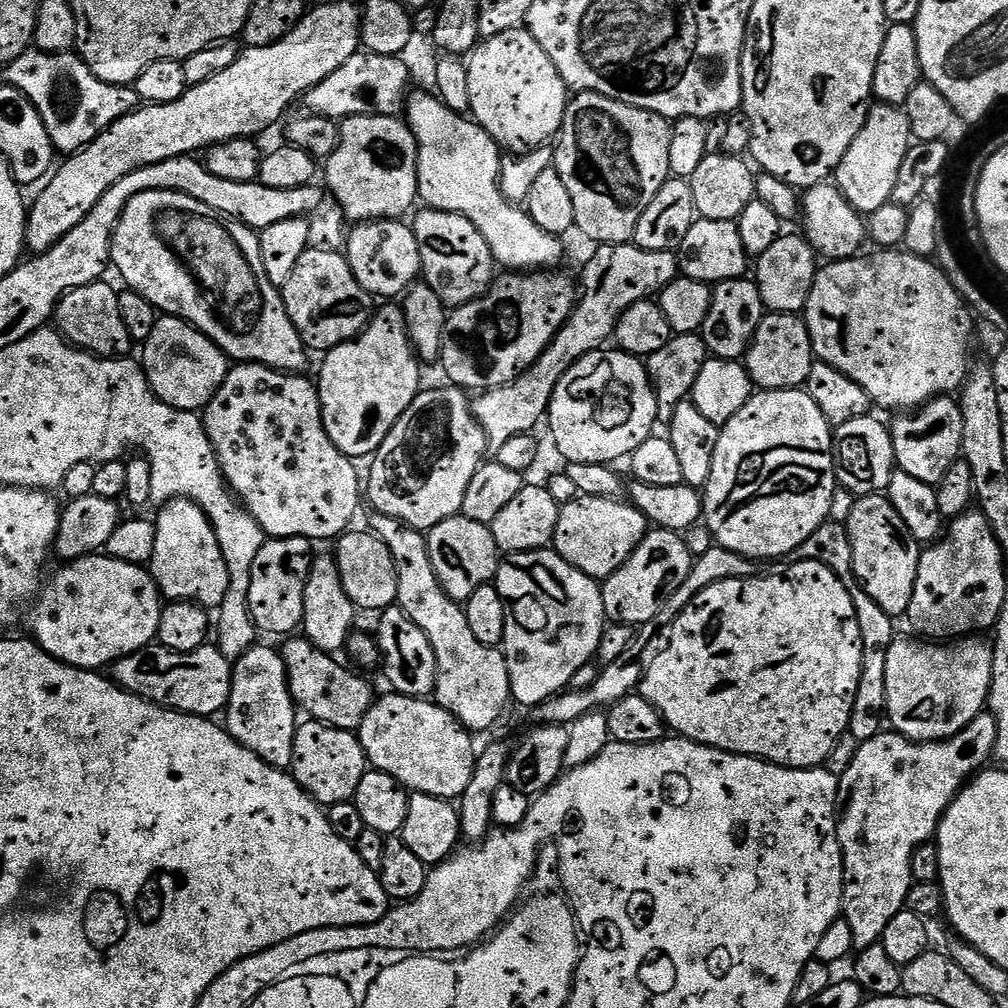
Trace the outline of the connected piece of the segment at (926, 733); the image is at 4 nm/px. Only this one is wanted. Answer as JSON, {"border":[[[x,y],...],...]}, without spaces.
{"border":[[[924,638],[916,640],[893,639],[890,654],[886,654],[886,698],[888,699],[887,719],[891,727],[903,736],[914,741],[943,741],[959,734],[976,715],[985,711],[988,704],[988,692],[992,689],[992,667],[994,666],[993,645],[984,641],[984,638],[960,638],[955,642],[929,642]]]}

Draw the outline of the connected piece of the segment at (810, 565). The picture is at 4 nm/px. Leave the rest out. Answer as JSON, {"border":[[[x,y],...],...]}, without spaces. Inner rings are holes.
{"border":[[[797,560],[789,565],[785,572],[780,572],[777,576],[761,574],[747,580],[714,582],[706,586],[706,590],[702,590],[702,594],[698,594],[694,602],[690,602],[690,606],[686,606],[686,610],[682,610],[682,614],[673,622],[667,633],[668,645],[653,655],[640,680],[638,692],[659,710],[665,725],[671,731],[673,728],[677,737],[692,740],[695,744],[705,744],[707,748],[732,752],[736,756],[754,756],[758,760],[767,760],[769,764],[780,764],[784,768],[818,768],[827,761],[834,746],[838,746],[838,738],[842,738],[842,734],[848,731],[864,657],[862,630],[858,630],[854,602],[840,579],[817,560]]]}

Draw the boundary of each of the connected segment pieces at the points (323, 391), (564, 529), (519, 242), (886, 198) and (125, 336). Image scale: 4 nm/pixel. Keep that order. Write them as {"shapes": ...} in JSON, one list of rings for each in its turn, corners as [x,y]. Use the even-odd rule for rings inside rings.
{"shapes":[[[[396,302],[385,304],[388,304],[385,308],[375,309],[374,318],[368,321],[368,327],[356,339],[348,340],[336,348],[329,348],[323,357],[324,365],[320,368],[318,391],[326,434],[330,434],[330,442],[334,442],[334,446],[338,446],[344,456],[368,458],[376,453],[398,418],[406,414],[410,402],[414,402],[416,395],[422,391],[422,361],[413,350],[412,339],[404,326],[404,309]]],[[[578,495],[575,500],[563,505],[558,514],[558,526],[552,539],[554,550],[570,566],[582,570],[589,578],[603,582],[613,576],[634,554],[650,531],[648,519],[635,504],[617,498],[594,498]]],[[[413,91],[406,100],[406,123],[416,139],[418,150],[418,190],[419,199],[427,207],[437,208],[443,212],[462,214],[470,222],[474,222],[476,229],[486,238],[492,247],[492,257],[497,265],[508,270],[552,270],[561,259],[565,259],[564,245],[557,237],[551,236],[542,226],[538,226],[529,218],[523,207],[507,200],[500,189],[500,162],[502,149],[481,124],[467,115],[450,110],[443,104],[439,96],[428,92]]],[[[876,102],[867,109],[862,130],[858,130],[858,138],[854,138],[850,150],[846,150],[834,173],[834,183],[851,208],[867,214],[878,210],[878,206],[890,203],[898,169],[902,167],[913,143],[910,122],[903,107]]],[[[97,282],[82,286],[60,299],[54,317],[55,327],[69,344],[101,358],[124,358],[134,347],[131,334],[122,322],[120,297],[117,289],[112,289],[108,282]]]]}

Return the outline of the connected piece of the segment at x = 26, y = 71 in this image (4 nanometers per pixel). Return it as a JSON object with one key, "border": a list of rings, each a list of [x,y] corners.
{"border":[[[29,50],[23,52],[17,60],[11,60],[3,72],[8,79],[5,81],[11,87],[17,88],[22,94],[26,94],[26,98],[30,98],[57,153],[71,154],[86,147],[91,140],[98,138],[98,134],[118,122],[118,118],[135,112],[142,104],[135,87],[102,82],[75,51]]]}

